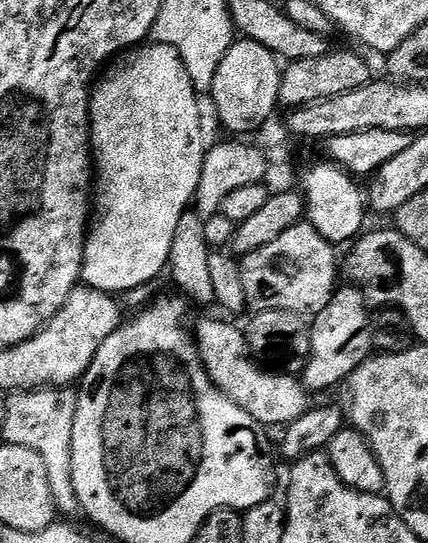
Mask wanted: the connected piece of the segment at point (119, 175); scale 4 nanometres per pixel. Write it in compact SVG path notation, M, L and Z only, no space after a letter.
M148 42L143 46L125 51L119 58L113 59L107 71L95 81L90 102L92 155L94 157L94 211L91 213L90 227L84 237L84 271L82 273L83 283L87 287L99 292L121 294L120 292L128 292L131 288L140 288L143 284L150 283L159 272L165 271L170 254L170 242L174 242L174 229L178 226L178 218L182 218L182 214L189 211L198 190L198 178L202 174L206 143L204 144L204 124L200 121L200 104L196 99L198 99L197 90L190 82L190 74L186 74L186 66L178 50L155 42Z

